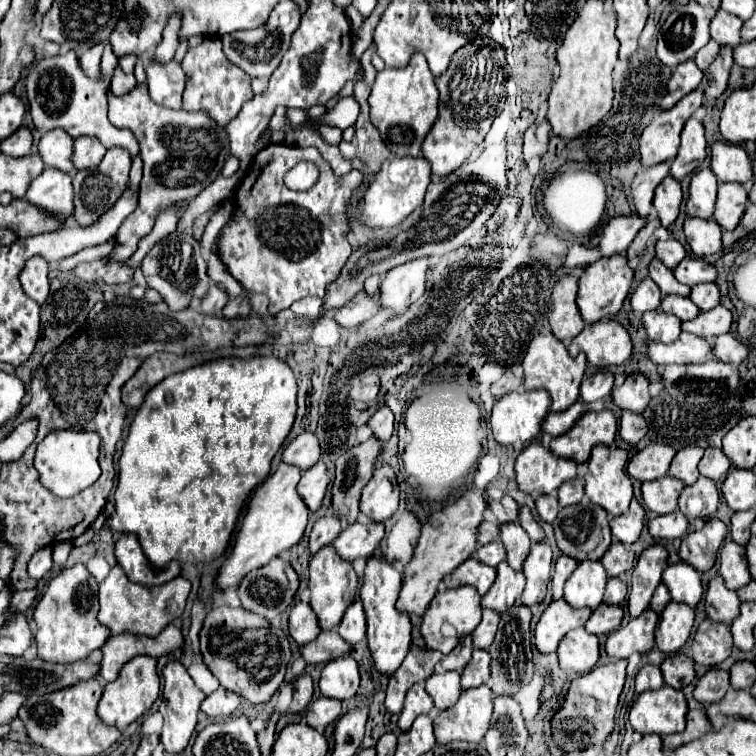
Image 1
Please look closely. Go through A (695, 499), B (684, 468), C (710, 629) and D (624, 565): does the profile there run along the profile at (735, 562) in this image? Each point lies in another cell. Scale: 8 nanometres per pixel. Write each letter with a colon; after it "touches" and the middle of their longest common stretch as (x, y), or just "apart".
A: apart
B: apart
C: apart
D: apart

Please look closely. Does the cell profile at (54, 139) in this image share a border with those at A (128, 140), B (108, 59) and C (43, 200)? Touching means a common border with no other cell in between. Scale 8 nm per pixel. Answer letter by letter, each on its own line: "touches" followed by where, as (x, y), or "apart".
A: touches (62, 129)
B: apart
C: touches (59, 169)

